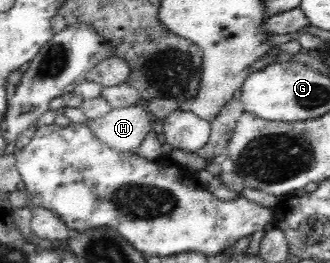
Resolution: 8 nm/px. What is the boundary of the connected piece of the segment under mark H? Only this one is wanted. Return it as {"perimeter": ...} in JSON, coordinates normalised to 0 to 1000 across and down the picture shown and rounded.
{"perimeter":[[[430,392],[342,411],[312,445],[258,456],[300,536],[361,582],[415,586],[421,551],[461,494],[461,468]]]}

